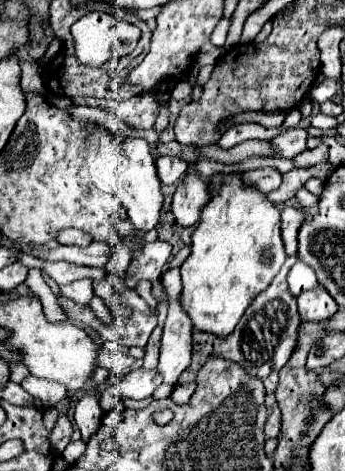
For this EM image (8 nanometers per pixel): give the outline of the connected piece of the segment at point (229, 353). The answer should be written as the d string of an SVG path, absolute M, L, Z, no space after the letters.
M287 257L287 261L283 263L281 271L275 275L271 285L255 297L255 301L245 311L243 319L237 323L235 331L227 339L211 339L211 335L199 335L199 331L193 333L193 361L181 373L179 381L173 387L173 393L171 393L171 397L177 405L189 403L191 395L195 393L197 371L203 367L203 363L209 357L223 357L227 361L233 361L233 363L241 365L251 377L259 377L259 379L265 379L271 371L279 371L291 359L291 355L297 347L297 339L299 339L297 329L303 323L303 319L297 311L297 301L287 289L287 273L293 263L295 261L291 261L291 257Z

